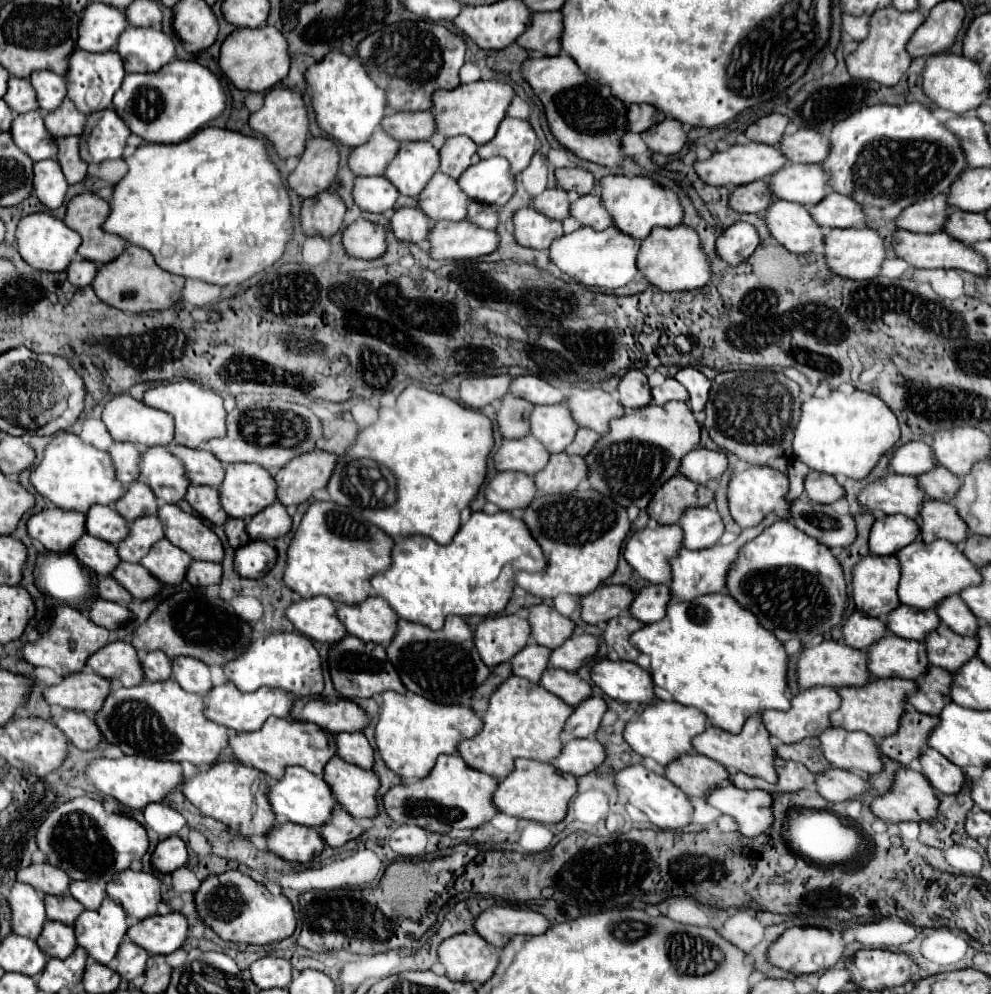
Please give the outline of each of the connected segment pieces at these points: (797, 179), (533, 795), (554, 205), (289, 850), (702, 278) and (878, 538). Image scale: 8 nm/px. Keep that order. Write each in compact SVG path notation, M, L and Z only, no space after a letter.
M788 163L786 167L782 167L782 171L778 171L778 175L770 177L770 191L774 191L776 199L812 207L820 203L828 193L832 193L832 187L830 175L824 171L820 163L816 165Z
M516 759L512 773L498 781L498 787L492 795L492 803L500 813L506 813L512 817L530 819L538 823L558 823L564 819L568 801L574 793L576 793L576 777L554 771L550 763Z
M554 187L554 189L546 189L542 195L534 197L534 209L542 211L546 217L556 219L556 221L564 221L570 215L570 199L568 199L568 191Z
M276 823L266 835L266 843L268 851L296 863L308 863L324 847L318 829L296 823Z
M654 227L642 247L638 251L638 267L640 275L648 279L648 283L656 285L662 291L690 291L700 289L710 279L710 261L702 247L698 233L692 227Z
M884 515L870 529L870 553L894 555L918 537L918 523L904 515Z

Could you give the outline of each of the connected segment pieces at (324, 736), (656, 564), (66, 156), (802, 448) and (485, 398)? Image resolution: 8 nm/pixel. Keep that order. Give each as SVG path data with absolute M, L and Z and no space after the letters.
M268 717L266 723L262 725L262 729L252 731L252 733L238 733L238 735L230 737L228 745L238 763L250 765L250 767L270 775L272 779L278 779L278 775L282 775L282 771L288 765L300 765L300 767L312 771L314 775L322 775L322 767L336 753L334 735L330 735L328 731L324 733L322 727L318 727L314 723L302 723L302 721L294 723L286 717Z
M660 525L656 529L644 527L634 531L632 537L628 539L624 547L624 559L634 567L634 571L642 579L650 583L666 583L666 579L670 579L670 573L666 571L666 559L670 559L670 555L674 555L674 551L678 551L680 545L682 545L680 525Z
M78 137L56 139L58 163L60 163L60 167L62 167L62 171L64 171L70 185L84 181L86 175L88 175L88 163L80 157L78 143L80 143Z
M832 391L828 397L808 397L802 401L802 413L794 431L792 449L794 455L814 471L822 471L834 477L864 479L876 465L880 455L886 453L898 439L900 439L898 421L880 397L864 391L852 391L848 395L842 391Z
M496 375L496 377L466 377L460 383L460 399L472 407L480 409L488 403L496 403L502 395L508 393L512 377Z

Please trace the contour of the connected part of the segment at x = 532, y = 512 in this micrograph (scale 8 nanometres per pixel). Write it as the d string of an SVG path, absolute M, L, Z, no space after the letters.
M576 489L566 495L538 495L522 515L532 537L544 549L546 569L516 573L516 585L540 599L554 599L560 593L588 595L600 587L616 569L618 553L630 521L626 509L594 489Z

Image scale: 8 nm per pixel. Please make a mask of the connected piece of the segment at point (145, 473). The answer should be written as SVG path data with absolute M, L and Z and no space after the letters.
M148 447L142 451L138 469L140 477L150 483L154 495L164 503L178 503L190 485L182 471L182 463L178 463L166 447Z

